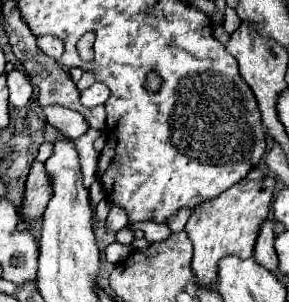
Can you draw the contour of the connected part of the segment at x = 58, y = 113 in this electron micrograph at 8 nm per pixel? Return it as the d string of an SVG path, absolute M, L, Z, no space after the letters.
M48 105L48 107L42 107L44 115L46 115L46 121L58 129L60 133L64 133L68 139L78 139L82 137L86 131L88 131L88 123L86 119L72 111L72 109L64 109L60 105Z

